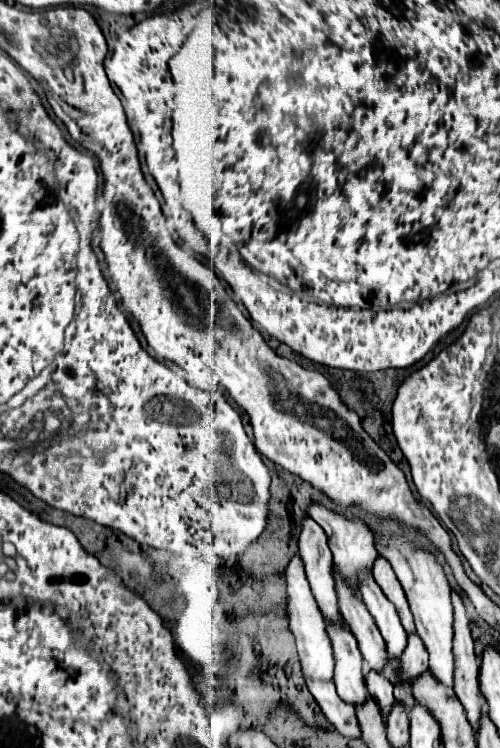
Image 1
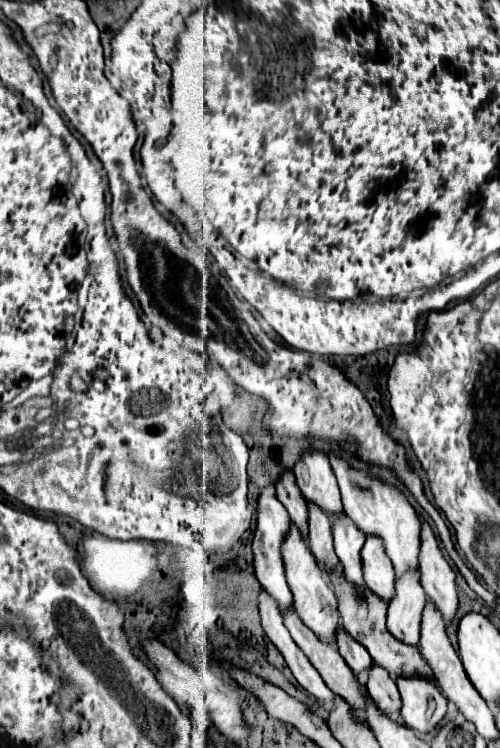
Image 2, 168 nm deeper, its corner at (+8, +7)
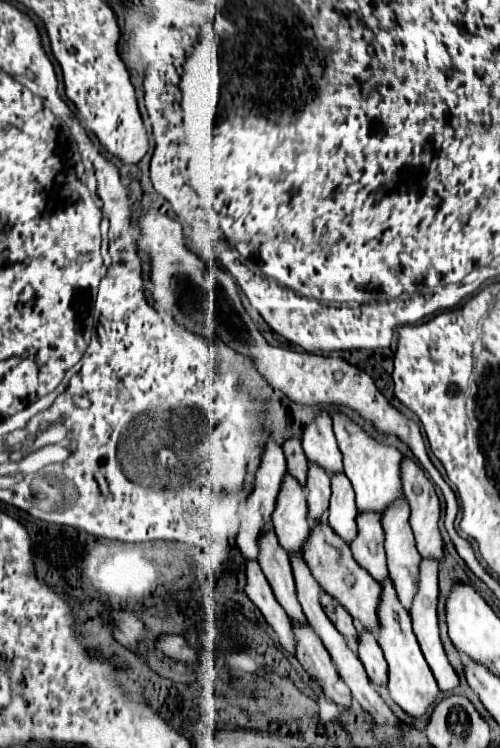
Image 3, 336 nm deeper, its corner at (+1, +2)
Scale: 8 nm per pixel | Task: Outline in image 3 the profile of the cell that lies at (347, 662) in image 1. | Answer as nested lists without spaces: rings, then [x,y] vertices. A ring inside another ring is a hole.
[[[285,476],[285,482],[281,484],[281,498],[273,512],[273,528],[285,552],[303,558],[303,546],[311,534],[311,524],[307,520],[305,490],[301,490],[301,486],[297,486],[289,476]]]

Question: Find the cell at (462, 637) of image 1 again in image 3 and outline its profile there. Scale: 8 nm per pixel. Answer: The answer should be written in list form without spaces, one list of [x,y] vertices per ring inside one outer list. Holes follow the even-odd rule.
[[[403,458],[403,464],[401,464],[401,482],[403,482],[405,498],[407,498],[409,506],[411,506],[409,524],[411,524],[411,530],[415,534],[419,554],[425,560],[433,558],[437,562],[443,562],[445,550],[443,550],[443,540],[441,540],[439,526],[437,526],[437,522],[439,522],[439,498],[435,494],[435,486],[429,482],[429,478],[425,478],[425,472],[417,466],[417,462],[407,460],[407,458]]]

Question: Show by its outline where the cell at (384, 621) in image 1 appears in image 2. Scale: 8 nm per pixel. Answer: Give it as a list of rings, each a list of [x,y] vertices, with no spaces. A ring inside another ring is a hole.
[[[342,513],[338,521],[332,521],[332,533],[334,533],[334,551],[344,565],[346,577],[358,585],[366,587],[362,579],[362,561],[360,561],[360,549],[364,545],[362,531]]]

